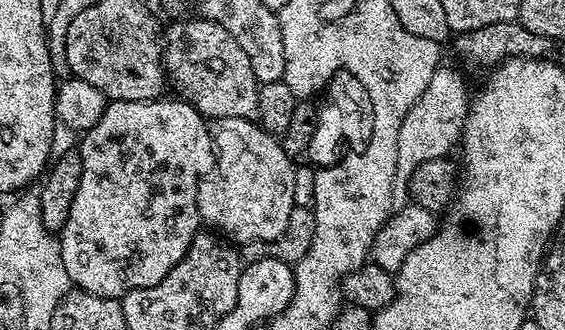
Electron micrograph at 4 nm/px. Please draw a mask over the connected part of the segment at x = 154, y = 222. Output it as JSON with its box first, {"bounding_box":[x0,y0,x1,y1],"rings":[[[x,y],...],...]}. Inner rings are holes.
{"bounding_box":[58,98,216,298],"rings":[[[178,98],[167,99],[110,101],[107,109],[101,114],[101,118],[97,118],[97,126],[88,128],[78,141],[77,150],[81,154],[81,186],[77,186],[73,206],[69,206],[69,218],[65,218],[65,226],[58,237],[65,270],[76,289],[92,292],[98,296],[121,298],[126,292],[153,286],[157,282],[161,282],[161,278],[165,278],[165,274],[169,274],[169,270],[173,270],[173,266],[177,266],[177,262],[181,262],[185,250],[189,250],[189,242],[193,242],[193,238],[201,231],[197,192],[199,181],[211,176],[216,167],[216,151],[212,144],[212,133],[208,121],[194,106],[186,104],[184,100]]]}

